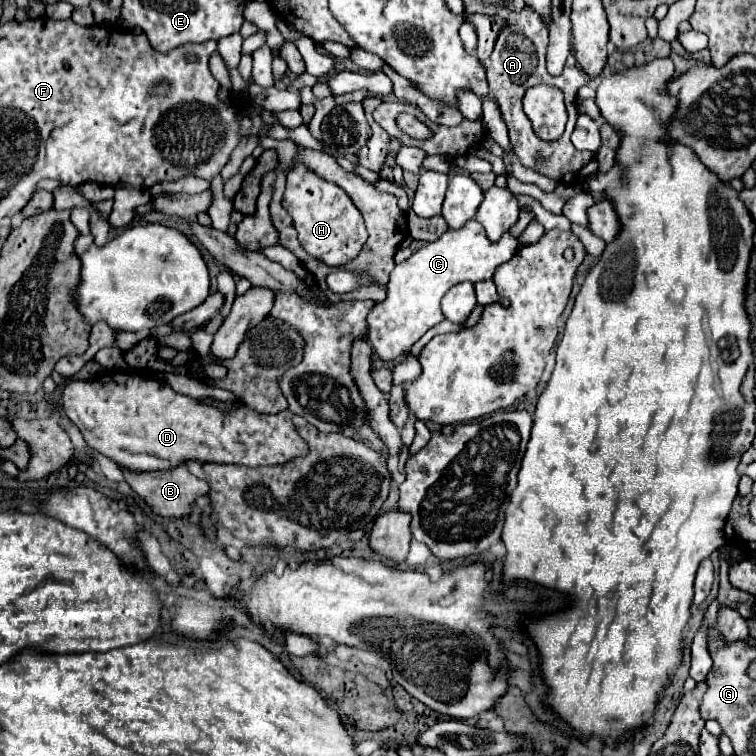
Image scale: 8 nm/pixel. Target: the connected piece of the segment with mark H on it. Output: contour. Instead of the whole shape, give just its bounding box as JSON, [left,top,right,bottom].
[282,166,368,268]

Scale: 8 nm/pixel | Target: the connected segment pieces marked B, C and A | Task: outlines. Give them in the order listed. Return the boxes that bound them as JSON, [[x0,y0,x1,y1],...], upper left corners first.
[[118,464,208,518],[367,220,518,362],[486,8,596,182]]

